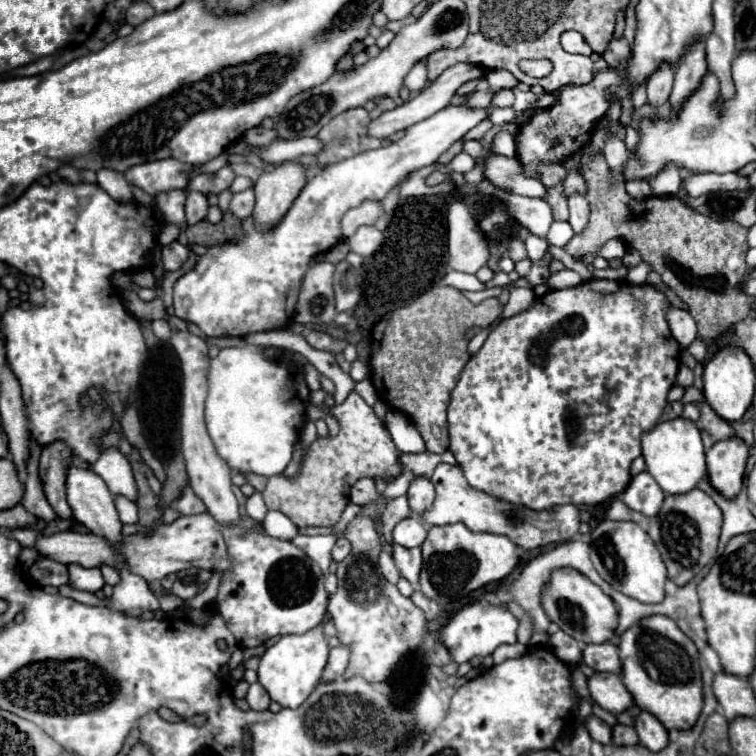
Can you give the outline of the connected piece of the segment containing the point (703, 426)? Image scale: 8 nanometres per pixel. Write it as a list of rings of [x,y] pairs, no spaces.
[[[704,400],[696,402],[696,404],[700,408],[700,418],[698,418],[696,426],[698,426],[700,434],[702,434],[702,440],[704,440],[706,448],[714,446],[720,440],[728,440],[728,438],[736,436],[734,428],[728,422],[724,422]]]

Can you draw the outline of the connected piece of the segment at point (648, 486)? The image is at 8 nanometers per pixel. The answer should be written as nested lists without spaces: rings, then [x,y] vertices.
[[[640,472],[632,478],[630,486],[620,494],[620,500],[628,508],[642,512],[644,516],[656,516],[664,502],[664,492],[648,472]]]

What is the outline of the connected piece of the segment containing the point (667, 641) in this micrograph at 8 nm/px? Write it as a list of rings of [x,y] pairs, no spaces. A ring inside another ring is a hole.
[[[652,616],[626,630],[620,636],[618,650],[622,660],[622,682],[640,710],[656,716],[666,730],[690,730],[704,706],[702,670],[694,642],[670,618]]]

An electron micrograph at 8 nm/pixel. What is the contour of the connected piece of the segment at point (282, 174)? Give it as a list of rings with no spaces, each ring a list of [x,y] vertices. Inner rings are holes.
[[[280,164],[264,172],[254,184],[256,206],[252,212],[260,232],[270,232],[282,222],[300,190],[306,184],[306,174],[300,164]]]

